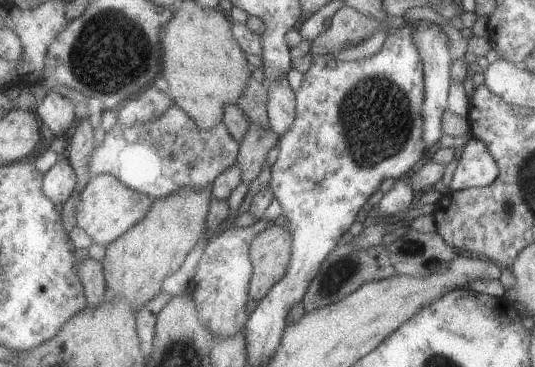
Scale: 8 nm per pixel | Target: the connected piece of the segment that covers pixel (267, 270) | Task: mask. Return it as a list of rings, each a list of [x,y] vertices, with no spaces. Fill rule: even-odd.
[[[274,224],[256,235],[249,251],[253,273],[248,297],[261,300],[288,271],[292,235],[286,226]]]

